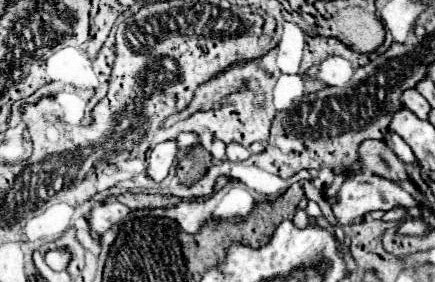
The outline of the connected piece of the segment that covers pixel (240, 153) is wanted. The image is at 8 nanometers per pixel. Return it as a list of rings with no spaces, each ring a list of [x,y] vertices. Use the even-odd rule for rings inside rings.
[[[238,143],[226,145],[226,159],[228,159],[228,161],[244,161],[244,159],[248,159],[250,155],[252,155],[250,149],[240,147]]]

